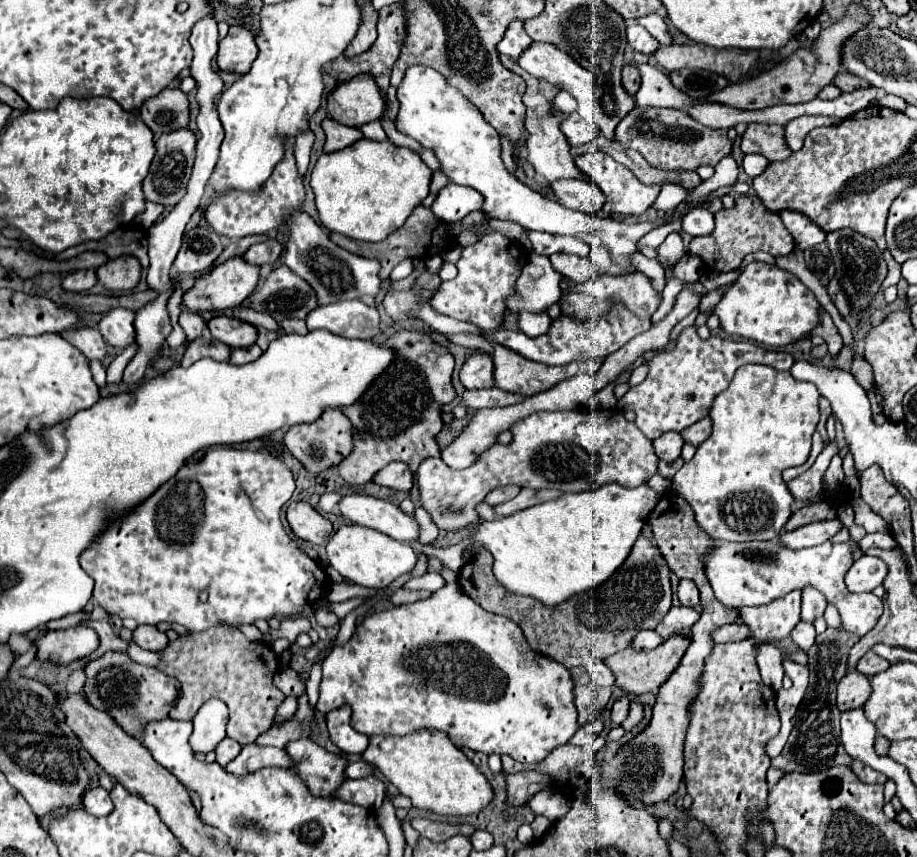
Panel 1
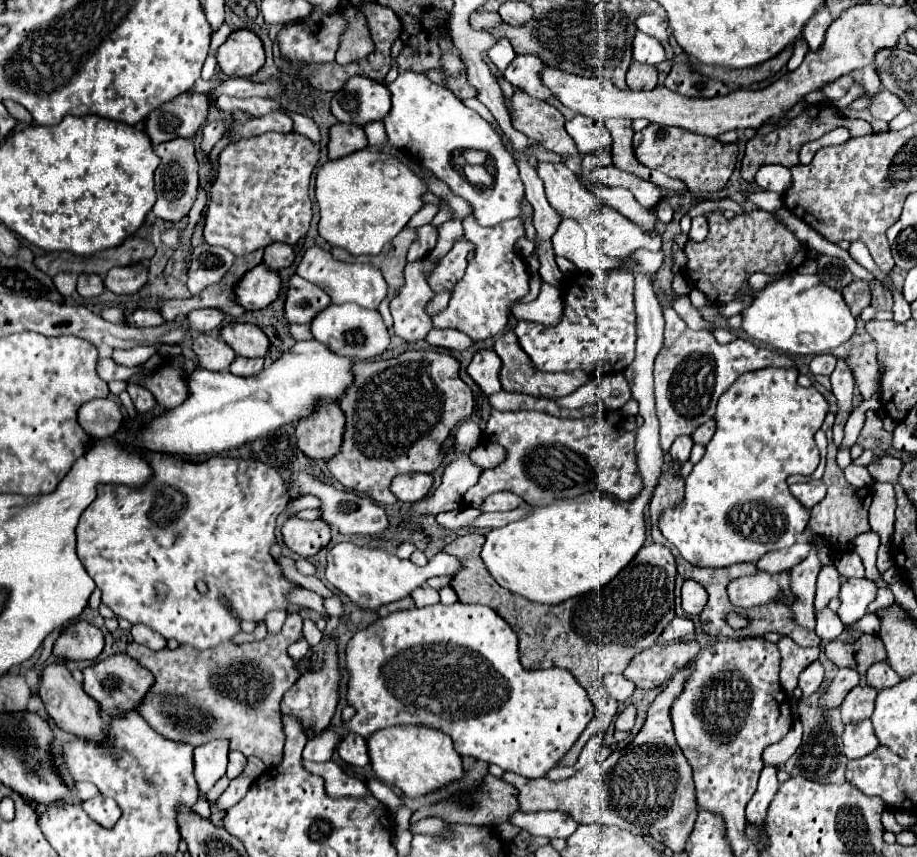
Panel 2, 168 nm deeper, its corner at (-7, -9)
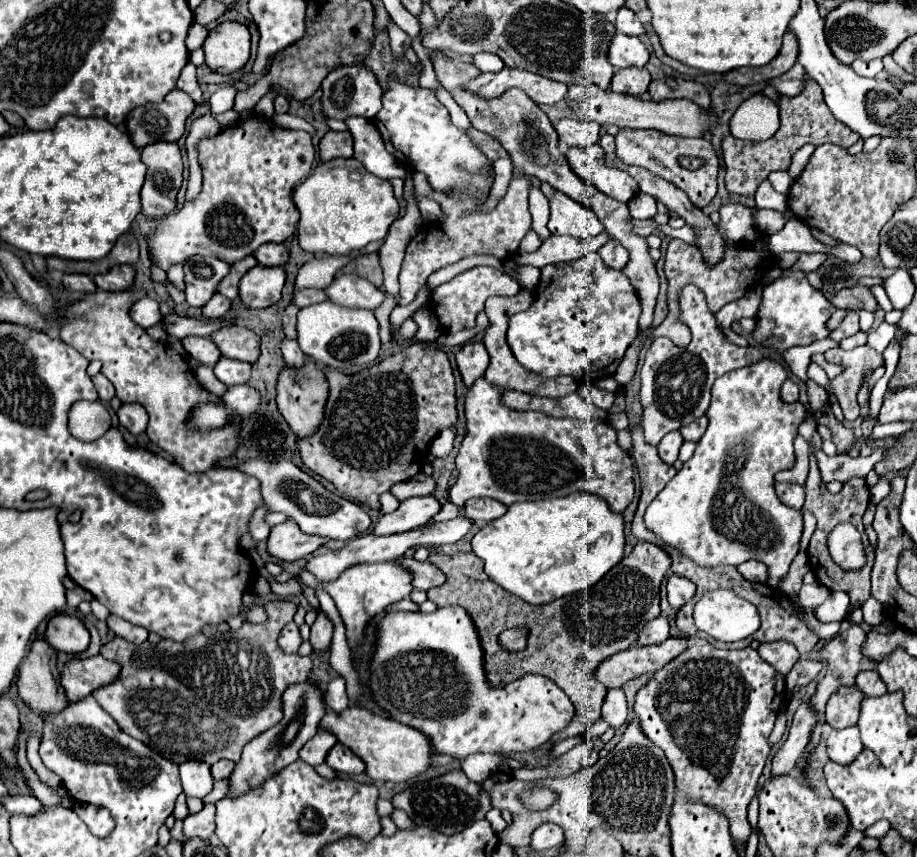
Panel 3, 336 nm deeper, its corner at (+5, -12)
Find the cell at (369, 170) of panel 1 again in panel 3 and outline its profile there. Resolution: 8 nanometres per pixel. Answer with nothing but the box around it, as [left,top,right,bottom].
[291,158,399,254]

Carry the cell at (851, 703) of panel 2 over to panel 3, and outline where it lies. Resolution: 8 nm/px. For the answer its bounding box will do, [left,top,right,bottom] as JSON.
[827,686,863,728]

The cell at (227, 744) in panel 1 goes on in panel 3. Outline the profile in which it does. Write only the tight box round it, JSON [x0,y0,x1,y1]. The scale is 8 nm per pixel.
[211,760,233,780]

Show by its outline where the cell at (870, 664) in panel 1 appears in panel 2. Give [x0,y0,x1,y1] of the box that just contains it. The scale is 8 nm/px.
[865,661,901,689]

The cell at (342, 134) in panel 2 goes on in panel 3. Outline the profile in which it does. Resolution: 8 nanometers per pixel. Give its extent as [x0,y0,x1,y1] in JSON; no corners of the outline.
[319,130,353,160]

